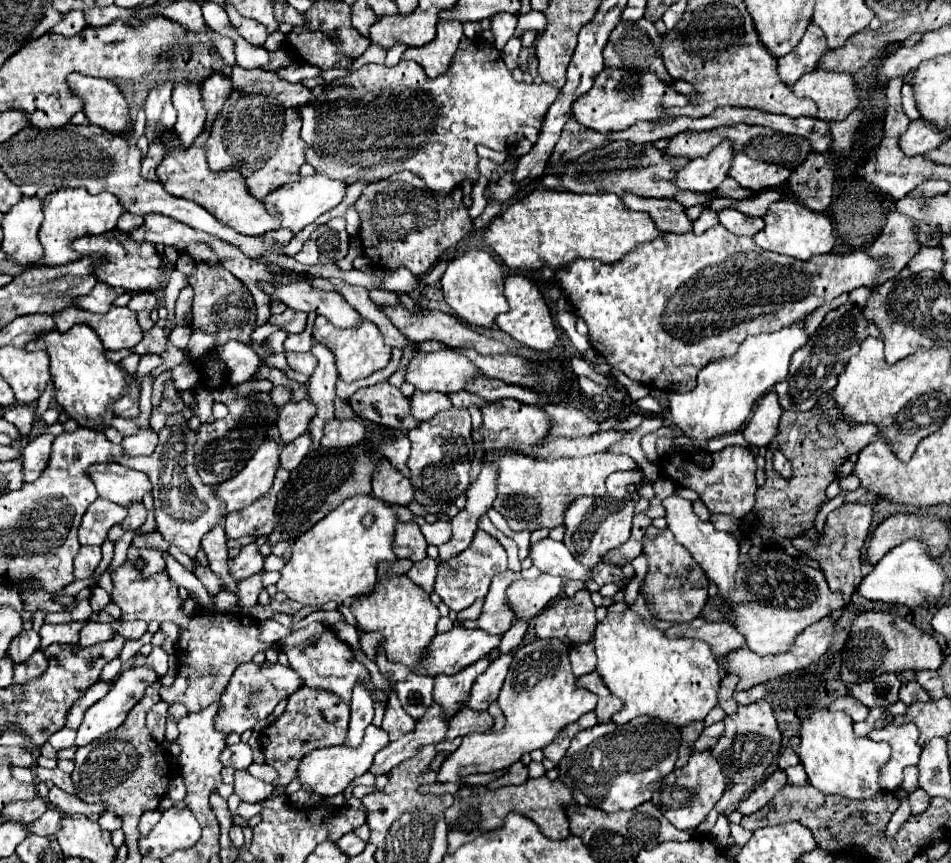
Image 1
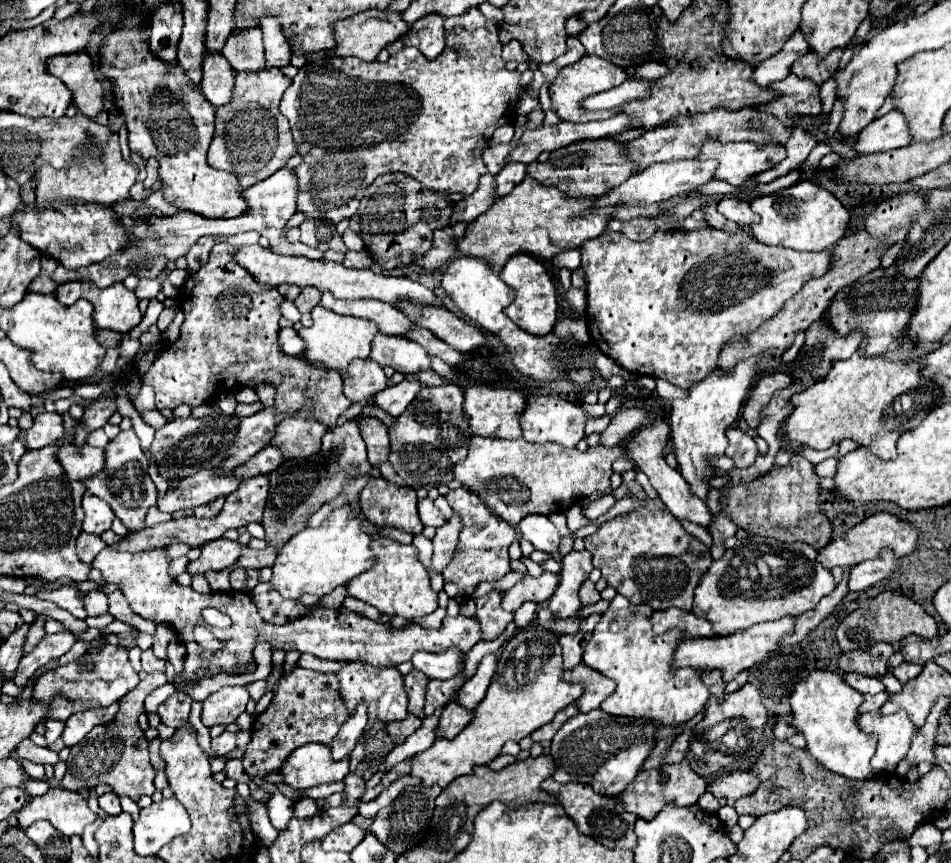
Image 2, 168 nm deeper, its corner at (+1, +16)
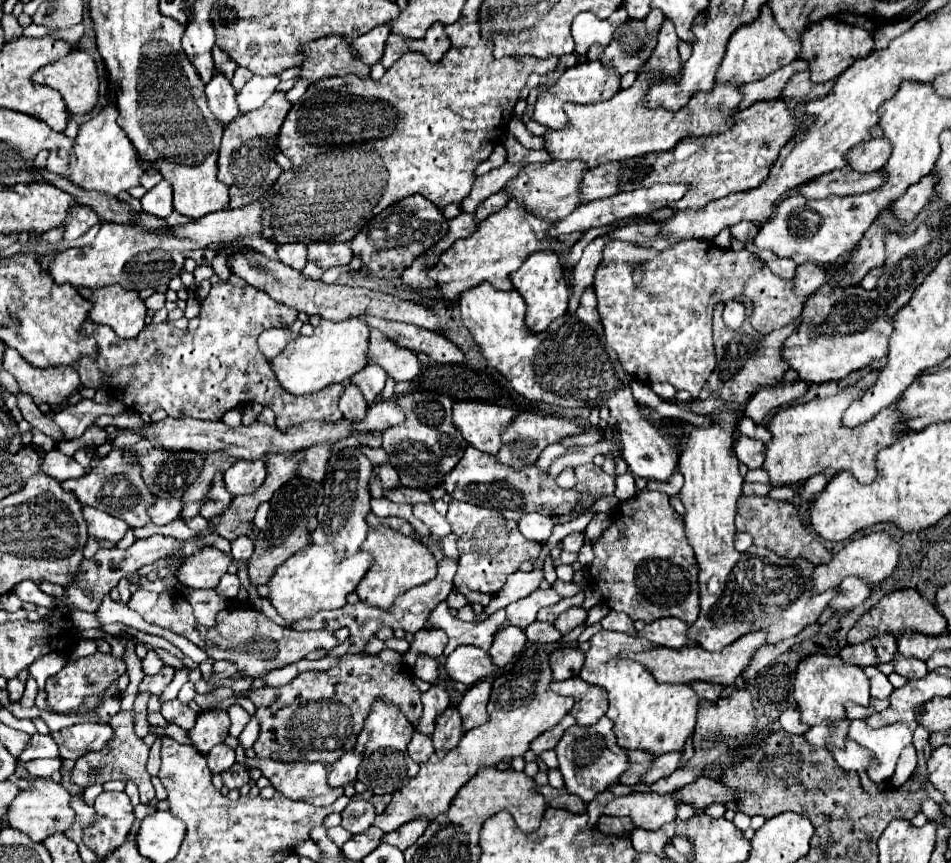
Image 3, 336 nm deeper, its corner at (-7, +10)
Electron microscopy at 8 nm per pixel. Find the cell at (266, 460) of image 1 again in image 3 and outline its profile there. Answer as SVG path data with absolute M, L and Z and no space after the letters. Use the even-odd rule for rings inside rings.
M161 498L151 506L151 522L153 524L169 524L175 518L179 518L183 510L183 500L181 498Z

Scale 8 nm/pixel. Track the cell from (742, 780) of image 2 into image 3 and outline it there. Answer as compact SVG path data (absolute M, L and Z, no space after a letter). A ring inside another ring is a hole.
M697 778L693 784L681 788L679 792L681 802L693 804L695 808L705 808L713 802L721 802L721 804L731 804L737 800L737 790L731 790L729 786L721 784L721 780L713 780L713 778Z

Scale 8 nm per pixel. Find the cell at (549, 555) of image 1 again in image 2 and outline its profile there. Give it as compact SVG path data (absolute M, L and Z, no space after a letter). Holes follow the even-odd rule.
M531 514L525 516L517 526L523 538L527 538L537 550L547 552L551 558L559 558L559 532L547 516Z

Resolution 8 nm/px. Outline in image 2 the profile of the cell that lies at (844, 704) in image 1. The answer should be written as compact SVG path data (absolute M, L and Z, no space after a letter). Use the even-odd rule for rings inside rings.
M845 672L843 678L861 694L879 694L885 690L883 682L877 676L859 676L859 672Z

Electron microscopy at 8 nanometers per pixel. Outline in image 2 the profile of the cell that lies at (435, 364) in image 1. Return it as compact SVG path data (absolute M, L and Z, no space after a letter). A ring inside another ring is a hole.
M381 332L375 334L375 340L371 342L369 358L381 366L391 366L401 374L417 374L421 370L429 370L429 352L421 344L399 336L385 336Z

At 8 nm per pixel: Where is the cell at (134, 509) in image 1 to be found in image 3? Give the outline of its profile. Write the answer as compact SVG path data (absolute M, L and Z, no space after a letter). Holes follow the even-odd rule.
M113 448L105 458L101 458L101 462L95 468L91 468L89 474L77 480L65 480L63 488L73 492L83 506L95 506L97 510L123 518L133 528L141 528L151 522L147 508L155 504L157 496L149 492L149 488L145 486L145 480L141 478L141 466L139 466L137 454L131 454L131 458L125 458L125 452L127 450Z

